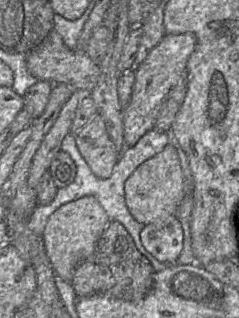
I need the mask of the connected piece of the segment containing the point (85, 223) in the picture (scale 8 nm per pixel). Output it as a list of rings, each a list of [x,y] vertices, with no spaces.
[[[84,196],[59,207],[46,223],[42,240],[55,275],[71,282],[80,262],[90,257],[110,218],[94,196]]]

